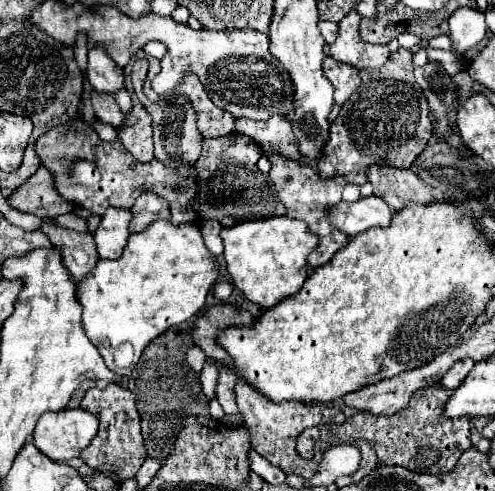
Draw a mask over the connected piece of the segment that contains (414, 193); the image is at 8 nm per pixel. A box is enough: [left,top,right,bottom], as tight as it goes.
[367,164,435,210]

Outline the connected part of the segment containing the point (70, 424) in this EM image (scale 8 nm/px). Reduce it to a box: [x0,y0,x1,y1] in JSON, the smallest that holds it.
[33,408,99,462]

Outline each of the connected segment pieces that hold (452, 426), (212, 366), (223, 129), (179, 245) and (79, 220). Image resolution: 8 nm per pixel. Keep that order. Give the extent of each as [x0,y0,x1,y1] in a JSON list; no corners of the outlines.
[[339,386,471,474],[201,360,219,398],[193,90,235,138],[75,220,219,376],[53,214,87,232]]

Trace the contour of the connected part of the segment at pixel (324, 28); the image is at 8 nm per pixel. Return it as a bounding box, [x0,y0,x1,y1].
[319,22,337,44]

